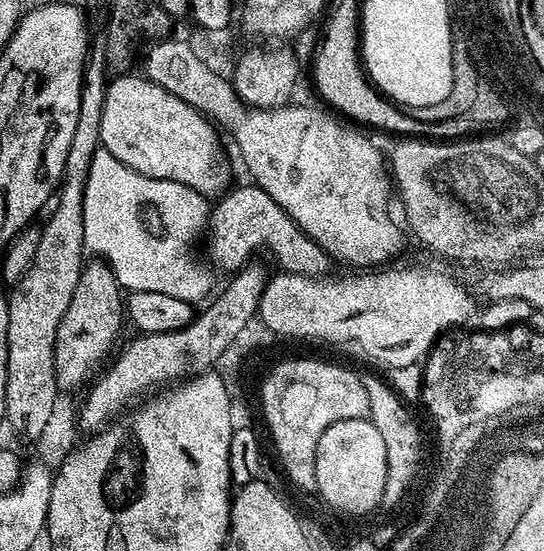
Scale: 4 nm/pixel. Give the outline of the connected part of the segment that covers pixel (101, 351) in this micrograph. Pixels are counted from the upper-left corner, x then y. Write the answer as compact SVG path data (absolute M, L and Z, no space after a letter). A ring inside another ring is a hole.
M103 260L89 261L83 267L70 306L58 325L57 340L54 342L54 368L61 391L74 392L72 390L78 389L84 381L87 383L97 373L96 362L104 357L107 359L113 353L112 345L120 334L120 325L125 325L125 322L125 299L114 272Z

